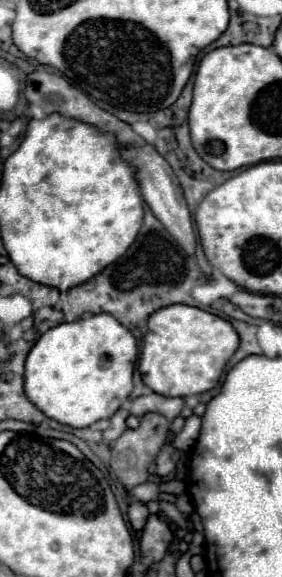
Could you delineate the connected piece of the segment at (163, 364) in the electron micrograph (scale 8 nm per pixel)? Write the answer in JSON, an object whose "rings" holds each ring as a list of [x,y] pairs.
{"rings":[[[170,305],[162,307],[148,319],[148,333],[138,359],[142,381],[164,397],[188,397],[210,391],[220,381],[228,359],[238,349],[234,327],[198,307]]]}

